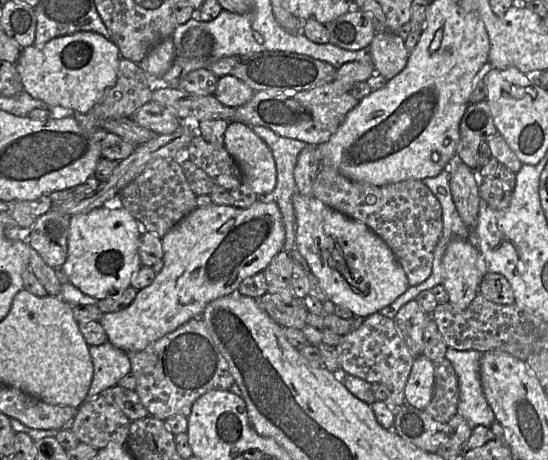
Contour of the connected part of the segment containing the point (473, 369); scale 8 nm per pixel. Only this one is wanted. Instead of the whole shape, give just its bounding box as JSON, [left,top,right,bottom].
[445,347,496,428]

